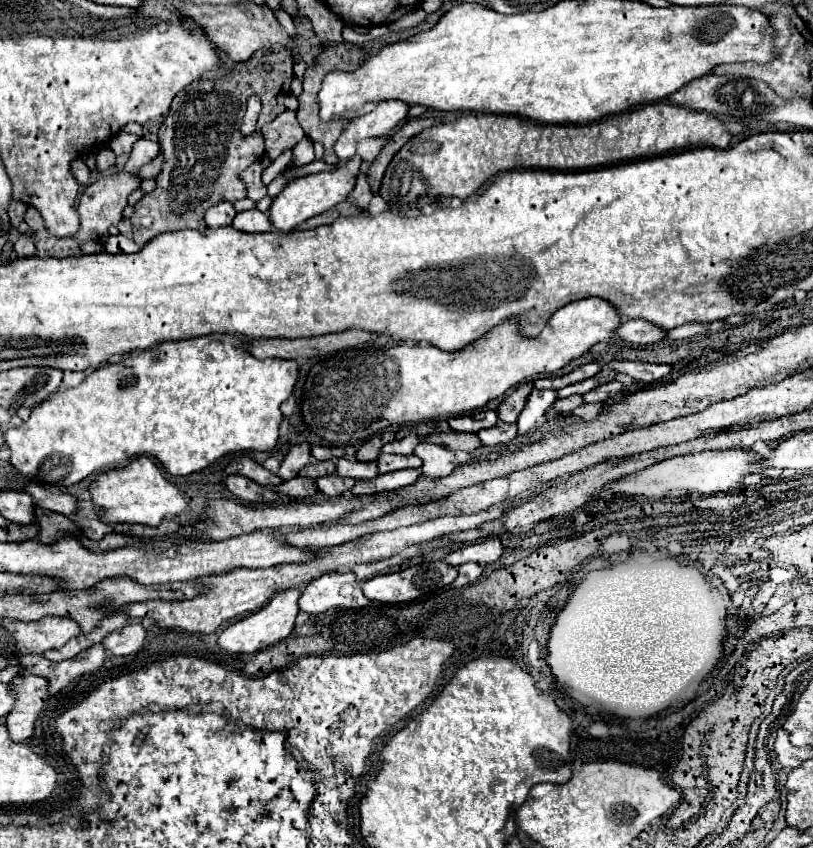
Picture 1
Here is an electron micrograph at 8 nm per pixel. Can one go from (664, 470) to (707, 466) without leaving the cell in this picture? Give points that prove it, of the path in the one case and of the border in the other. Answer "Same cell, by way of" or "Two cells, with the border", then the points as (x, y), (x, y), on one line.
Same cell, by way of (689, 476)

